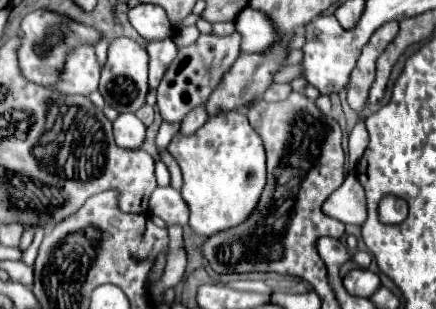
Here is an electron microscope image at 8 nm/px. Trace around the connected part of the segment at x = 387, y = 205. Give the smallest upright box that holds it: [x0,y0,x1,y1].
[378,197,408,225]

